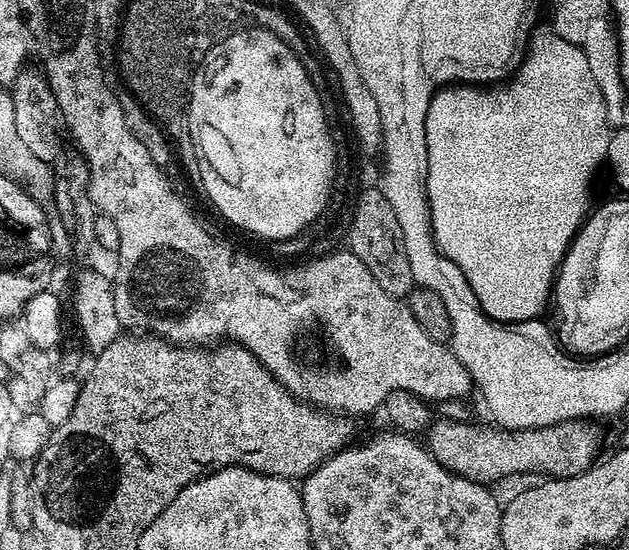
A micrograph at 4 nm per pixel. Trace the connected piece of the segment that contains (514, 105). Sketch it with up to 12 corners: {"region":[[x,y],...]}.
{"region":[[578,45],[426,109],[440,252],[549,306],[610,146]]}

